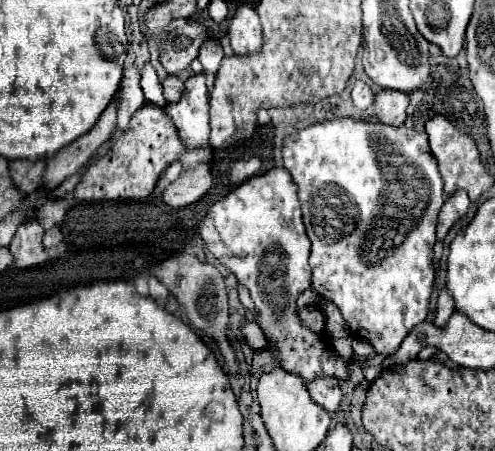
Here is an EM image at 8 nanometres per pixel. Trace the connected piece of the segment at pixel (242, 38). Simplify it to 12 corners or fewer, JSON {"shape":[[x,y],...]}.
{"shape":[[240,7],[228,29],[236,55],[262,47],[258,13]]}

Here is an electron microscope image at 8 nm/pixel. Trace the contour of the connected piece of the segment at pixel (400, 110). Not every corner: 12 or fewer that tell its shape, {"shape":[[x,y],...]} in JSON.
{"shape":[[380,89],[374,115],[380,123],[402,125],[408,95]]}

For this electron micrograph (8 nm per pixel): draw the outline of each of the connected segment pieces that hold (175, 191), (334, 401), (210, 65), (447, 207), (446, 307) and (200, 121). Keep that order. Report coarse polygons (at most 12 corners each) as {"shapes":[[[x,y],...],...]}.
{"shapes":[[[208,167],[184,169],[164,191],[170,207],[198,201],[212,185]],[[316,377],[308,391],[326,411],[338,409],[336,377]],[[208,39],[198,55],[204,71],[216,73],[222,45]],[[458,189],[440,209],[438,239],[466,215],[470,199]],[[440,293],[434,323],[442,327],[454,313],[452,297]],[[204,73],[166,113],[190,149],[208,145]]]}

